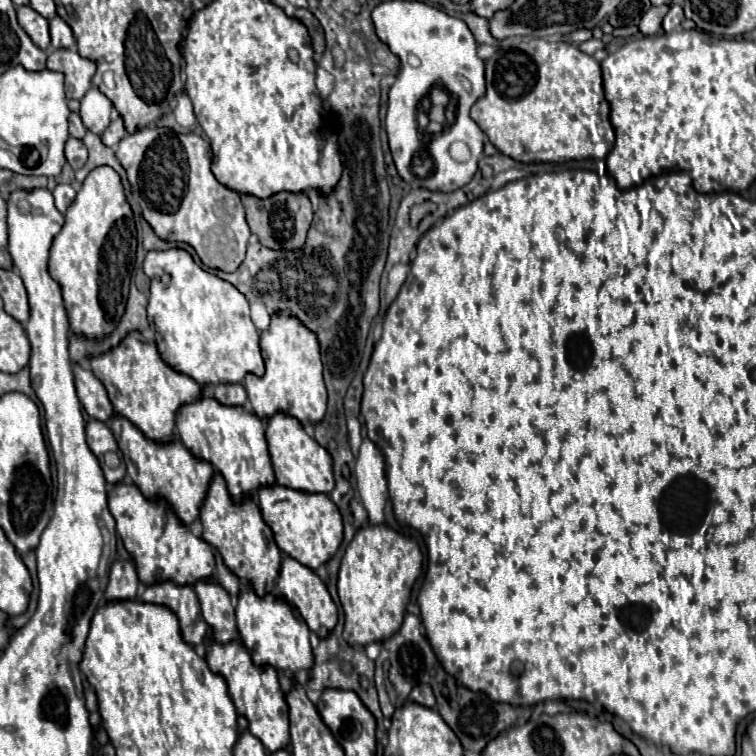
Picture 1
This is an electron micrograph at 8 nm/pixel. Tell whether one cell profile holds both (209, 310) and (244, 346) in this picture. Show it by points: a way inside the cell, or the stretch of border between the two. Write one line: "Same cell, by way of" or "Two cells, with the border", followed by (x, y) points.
Same cell, by way of (224, 331)

